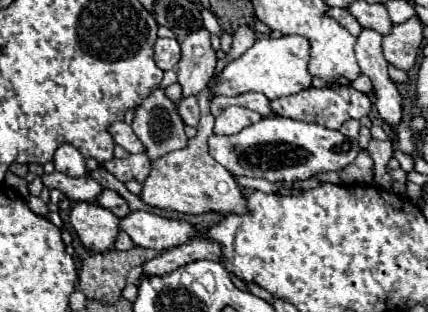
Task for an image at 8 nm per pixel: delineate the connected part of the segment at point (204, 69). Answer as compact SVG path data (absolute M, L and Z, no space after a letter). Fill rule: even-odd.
M200 28L188 34L182 44L182 58L178 62L178 82L184 90L182 96L200 94L214 76L216 52L210 46L210 32Z

